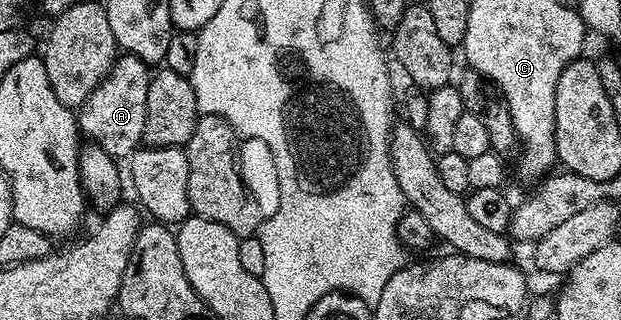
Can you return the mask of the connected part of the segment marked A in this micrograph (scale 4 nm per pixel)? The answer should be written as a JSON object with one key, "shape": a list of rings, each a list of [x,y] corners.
{"shape":[[[126,52],[115,58],[114,66],[110,69],[106,79],[96,87],[92,96],[88,96],[88,100],[77,111],[76,117],[81,137],[99,146],[104,152],[108,152],[108,156],[112,156],[115,160],[129,159],[130,155],[143,145],[142,133],[148,108],[148,84],[151,77],[151,67],[141,62],[136,55]]]}

